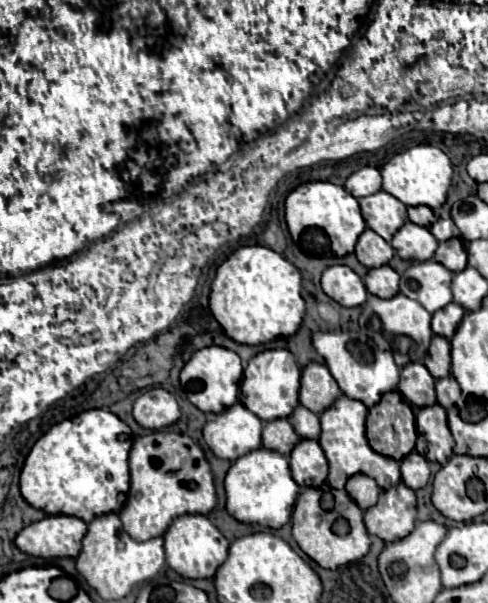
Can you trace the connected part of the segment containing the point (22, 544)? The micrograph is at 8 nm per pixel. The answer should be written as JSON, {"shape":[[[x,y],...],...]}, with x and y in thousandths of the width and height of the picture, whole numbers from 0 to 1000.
{"shape":[[[98,854],[49,874],[33,891],[33,907],[70,924],[160,924],[176,867],[143,854]]]}

